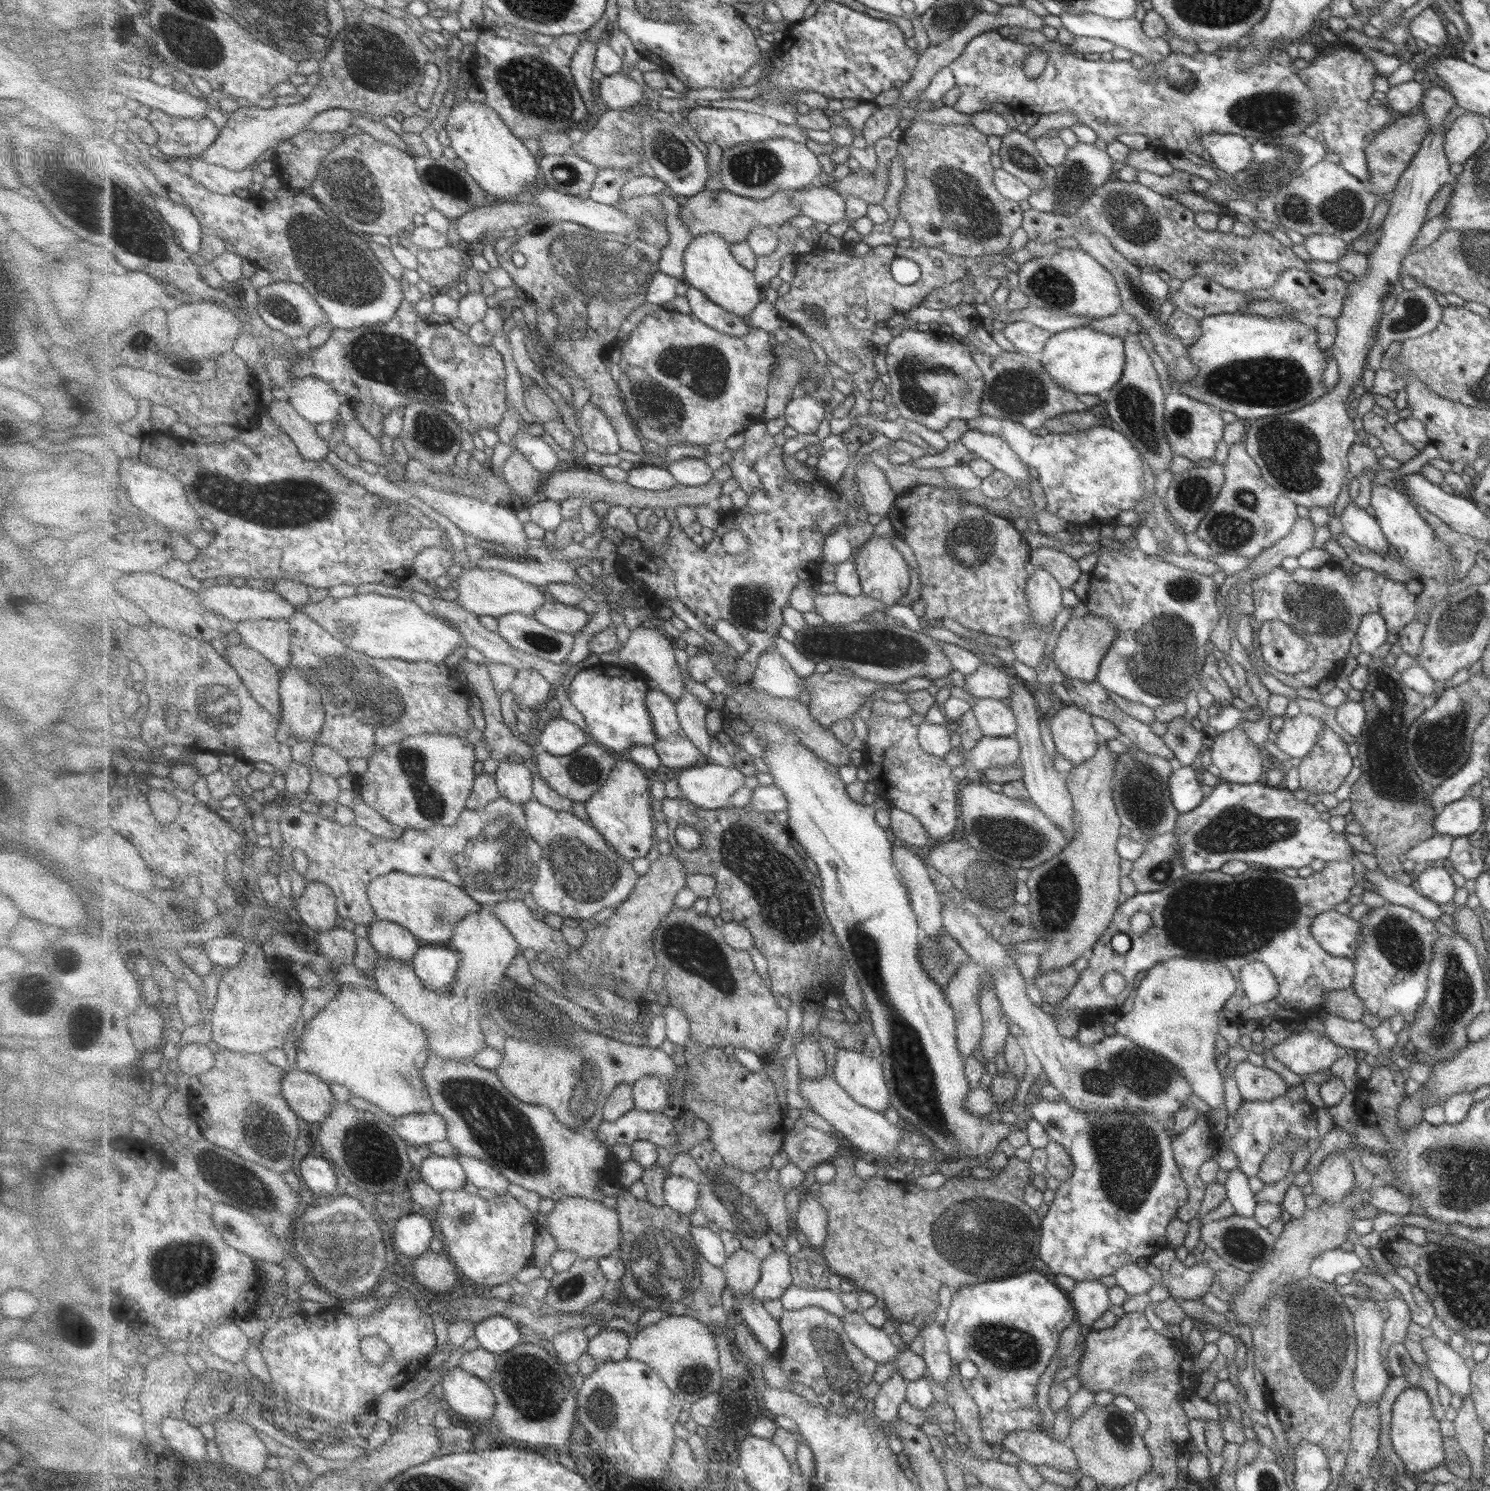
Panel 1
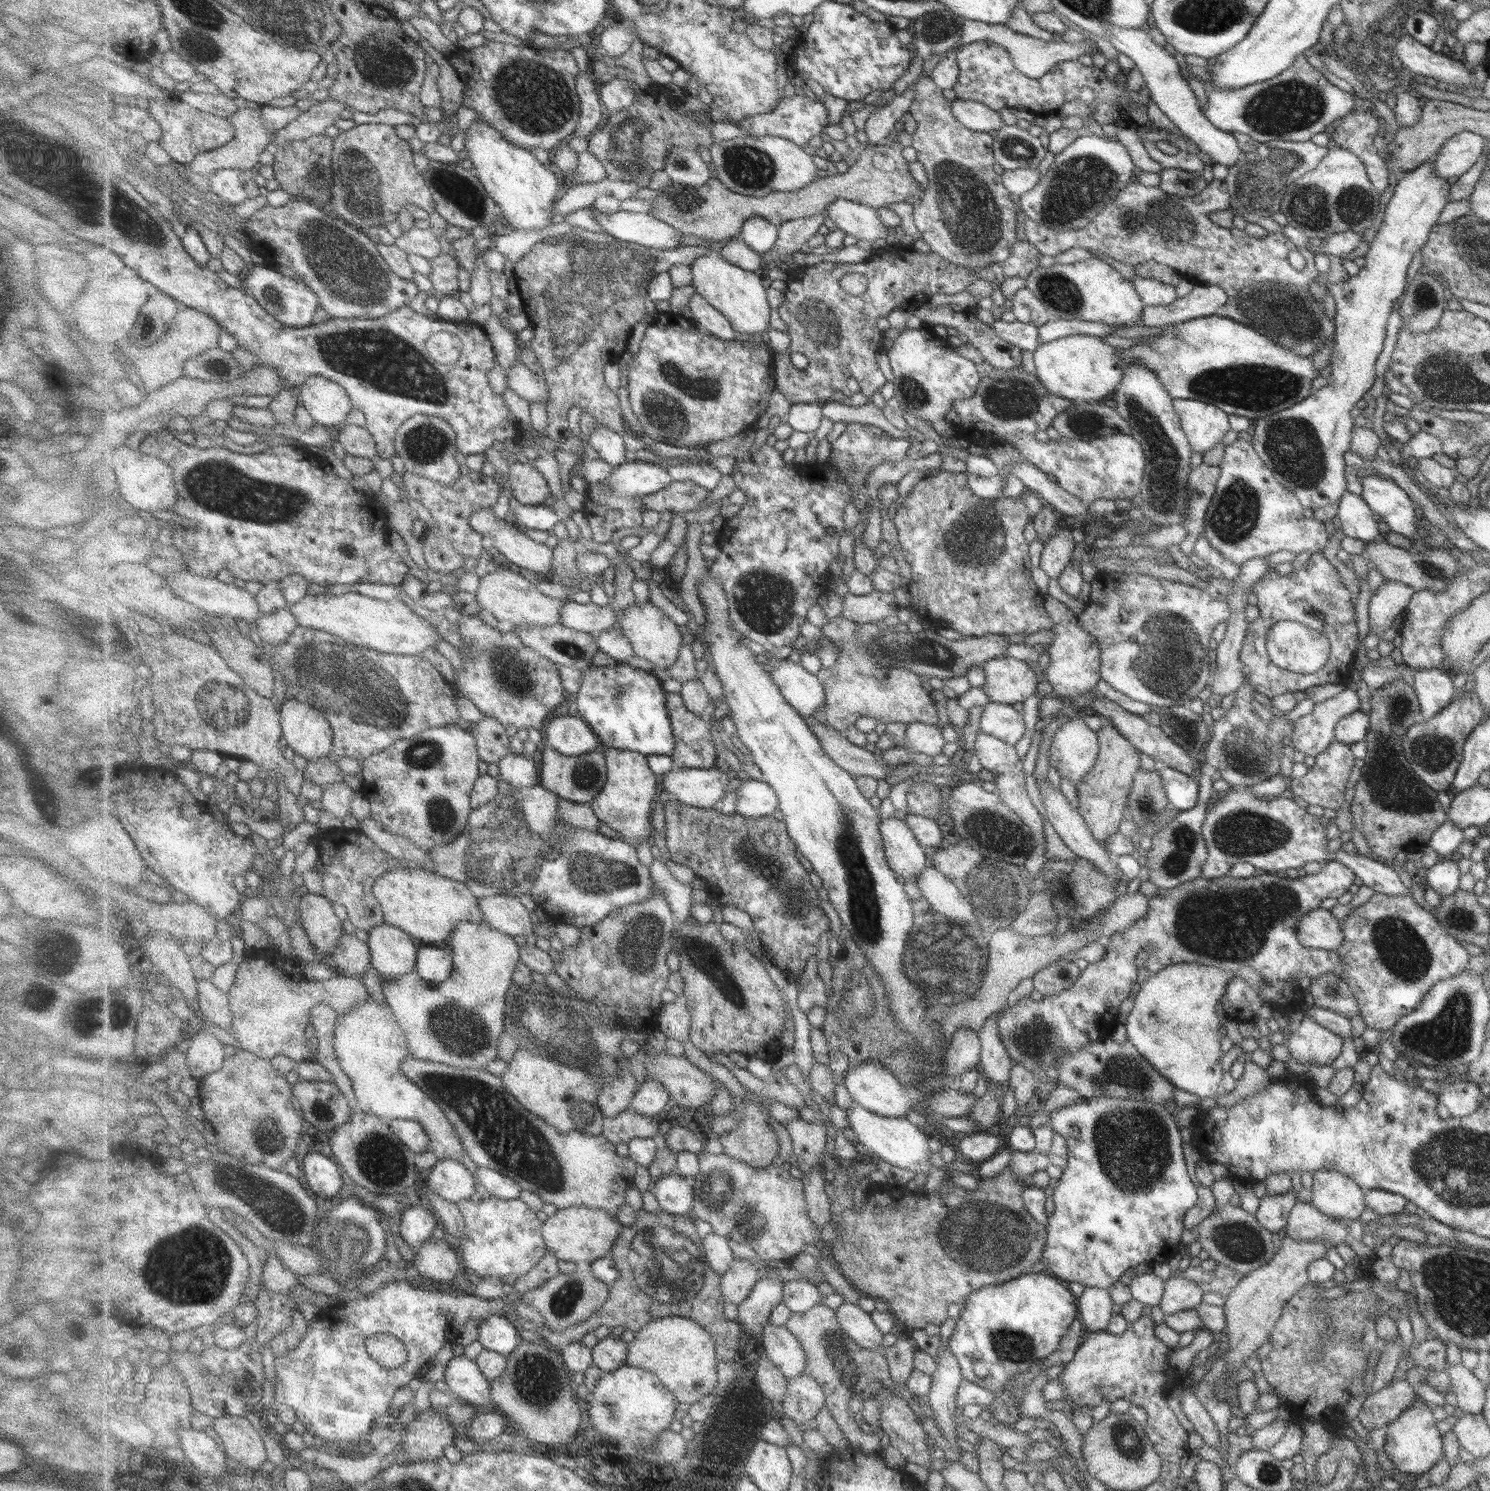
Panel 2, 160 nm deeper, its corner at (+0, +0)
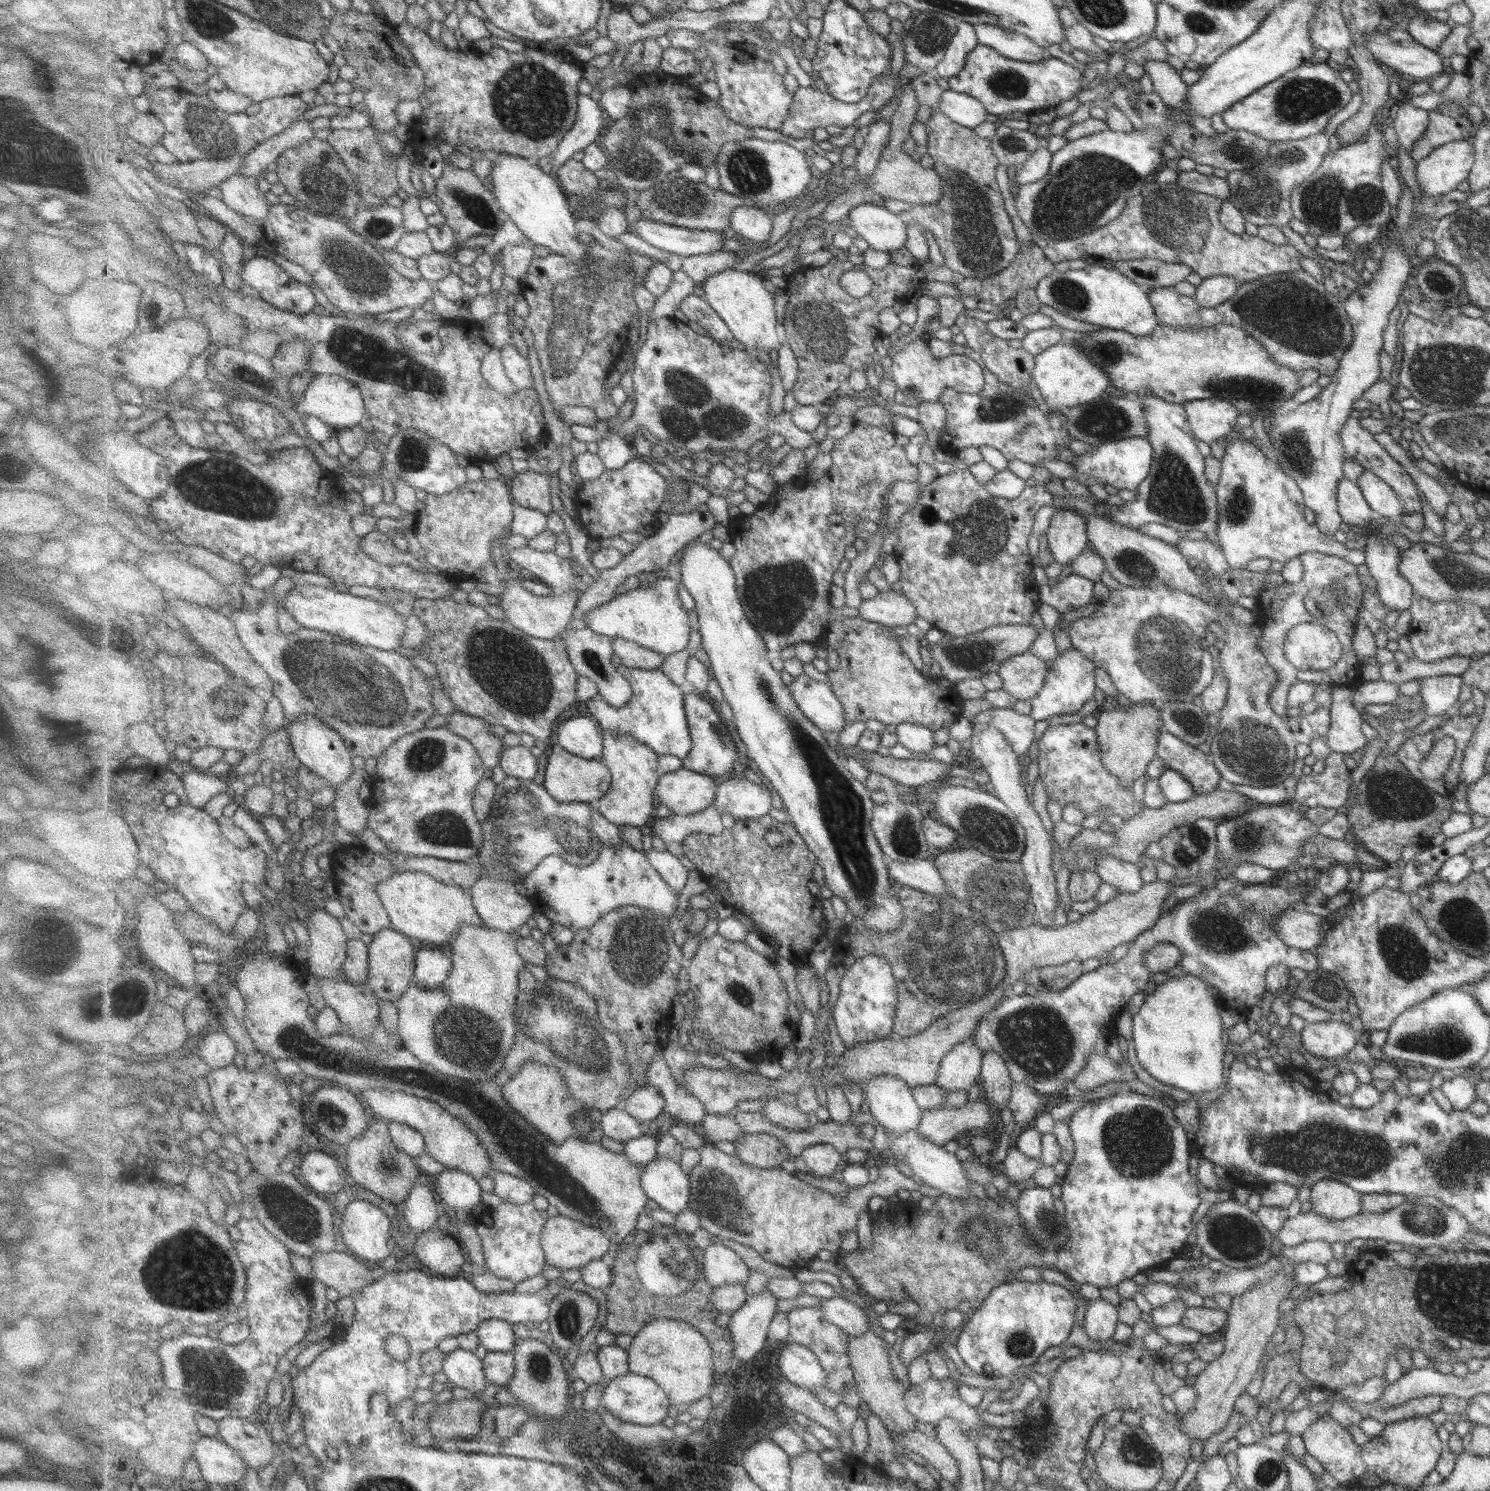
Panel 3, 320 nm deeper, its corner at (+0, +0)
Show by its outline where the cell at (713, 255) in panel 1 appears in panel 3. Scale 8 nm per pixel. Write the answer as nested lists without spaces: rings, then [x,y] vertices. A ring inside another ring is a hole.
[[[733,268],[724,270],[719,274],[709,275],[702,287],[704,298],[728,325],[734,340],[747,347],[749,354],[758,356],[759,350],[765,351],[770,357],[775,358],[776,351],[785,340],[782,326],[779,326],[775,316],[775,298],[773,291],[767,290],[763,279],[749,271],[739,271]]]

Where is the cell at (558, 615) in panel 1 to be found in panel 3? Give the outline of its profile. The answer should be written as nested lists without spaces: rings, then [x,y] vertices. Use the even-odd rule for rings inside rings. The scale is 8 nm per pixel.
[[[668,576],[650,586],[638,586],[617,595],[607,604],[589,612],[585,617],[585,624],[599,634],[639,643],[664,657],[687,649],[689,636],[692,635],[689,612],[679,598],[679,583]]]

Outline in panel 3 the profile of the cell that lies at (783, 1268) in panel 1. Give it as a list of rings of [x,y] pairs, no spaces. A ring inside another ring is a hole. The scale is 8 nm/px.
[[[771,1290],[748,1296],[745,1305],[731,1316],[727,1328],[731,1331],[736,1361],[751,1363],[767,1344],[770,1327],[777,1312],[777,1297]]]

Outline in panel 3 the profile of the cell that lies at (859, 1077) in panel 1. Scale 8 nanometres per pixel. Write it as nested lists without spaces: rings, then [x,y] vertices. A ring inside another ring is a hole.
[[[878,1076],[863,1085],[866,1109],[894,1136],[916,1130],[925,1112],[915,1101],[914,1090],[904,1080],[894,1076]]]

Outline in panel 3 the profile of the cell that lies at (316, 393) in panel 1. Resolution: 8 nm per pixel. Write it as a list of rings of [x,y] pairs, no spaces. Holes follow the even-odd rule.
[[[316,374],[296,407],[296,412],[301,416],[316,416],[337,430],[357,426],[368,420],[361,390],[349,378],[343,378],[340,374]]]

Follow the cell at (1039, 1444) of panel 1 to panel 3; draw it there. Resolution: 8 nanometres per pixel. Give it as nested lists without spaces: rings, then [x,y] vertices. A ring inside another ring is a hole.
[[[931,1378],[906,1389],[905,1402],[918,1424],[939,1425],[944,1418],[953,1418],[971,1432],[985,1424],[977,1409],[959,1396],[959,1384],[953,1380]]]

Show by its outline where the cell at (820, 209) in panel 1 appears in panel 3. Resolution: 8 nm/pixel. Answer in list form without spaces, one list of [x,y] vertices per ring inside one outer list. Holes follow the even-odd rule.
[[[863,203],[848,214],[850,226],[869,246],[886,254],[906,248],[908,224],[883,206]]]

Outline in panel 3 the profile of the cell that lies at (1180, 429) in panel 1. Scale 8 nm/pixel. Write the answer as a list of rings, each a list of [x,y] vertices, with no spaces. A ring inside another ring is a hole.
[[[1191,400],[1181,406],[1195,440],[1207,444],[1226,436],[1238,415],[1237,410],[1223,400]]]

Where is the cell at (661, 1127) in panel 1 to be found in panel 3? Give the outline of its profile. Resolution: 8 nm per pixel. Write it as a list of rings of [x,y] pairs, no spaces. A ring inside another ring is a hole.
[[[622,1107],[609,1109],[601,1116],[601,1120],[604,1133],[615,1142],[624,1144],[644,1135],[644,1124]]]

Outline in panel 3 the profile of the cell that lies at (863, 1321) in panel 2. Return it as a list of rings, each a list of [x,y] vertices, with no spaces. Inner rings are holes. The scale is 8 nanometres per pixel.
[[[835,1296],[829,1300],[821,1299],[820,1308],[825,1312],[826,1320],[855,1338],[871,1330],[869,1316],[863,1308],[845,1298]]]

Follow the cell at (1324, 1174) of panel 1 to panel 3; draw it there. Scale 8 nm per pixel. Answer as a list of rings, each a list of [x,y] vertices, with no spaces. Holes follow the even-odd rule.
[[[1318,1180],[1310,1186],[1311,1211],[1327,1220],[1343,1220],[1360,1212],[1360,1194],[1336,1180]]]

